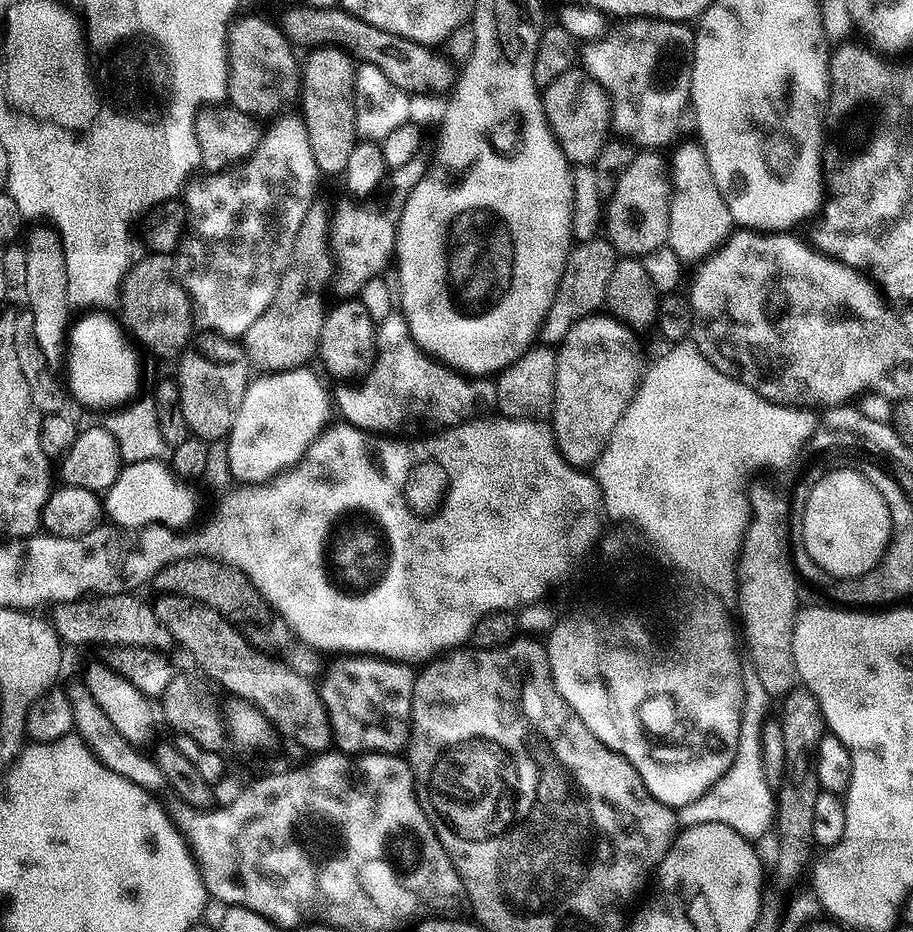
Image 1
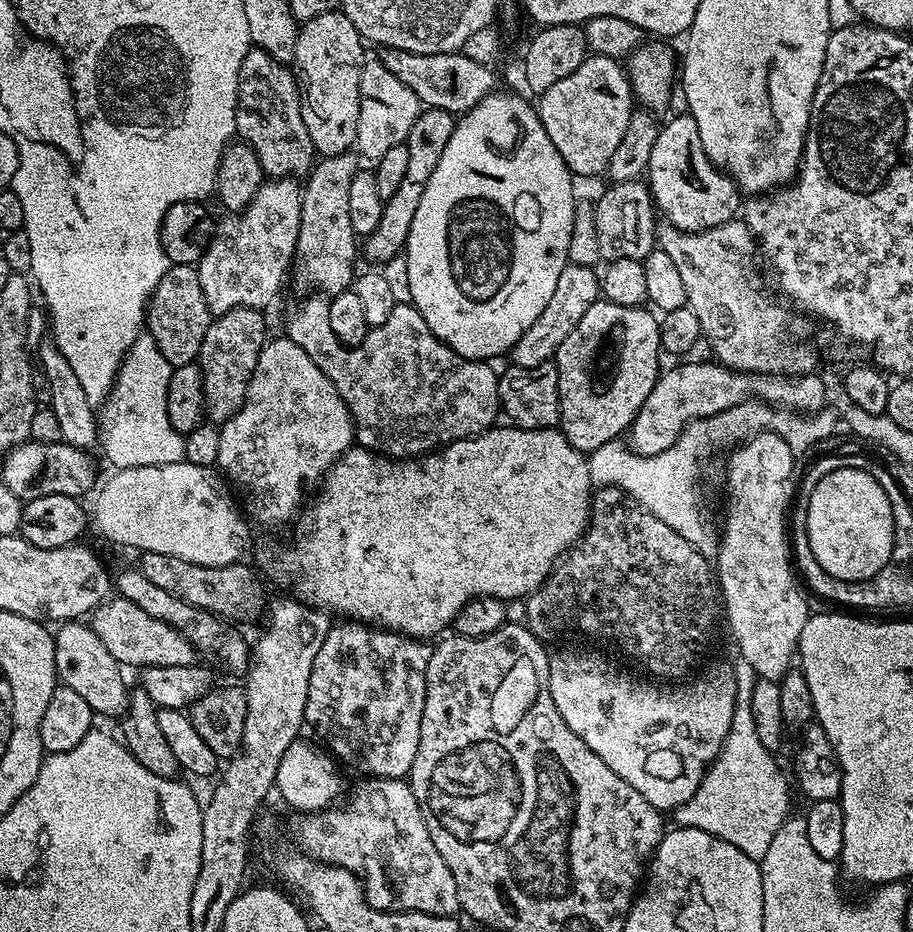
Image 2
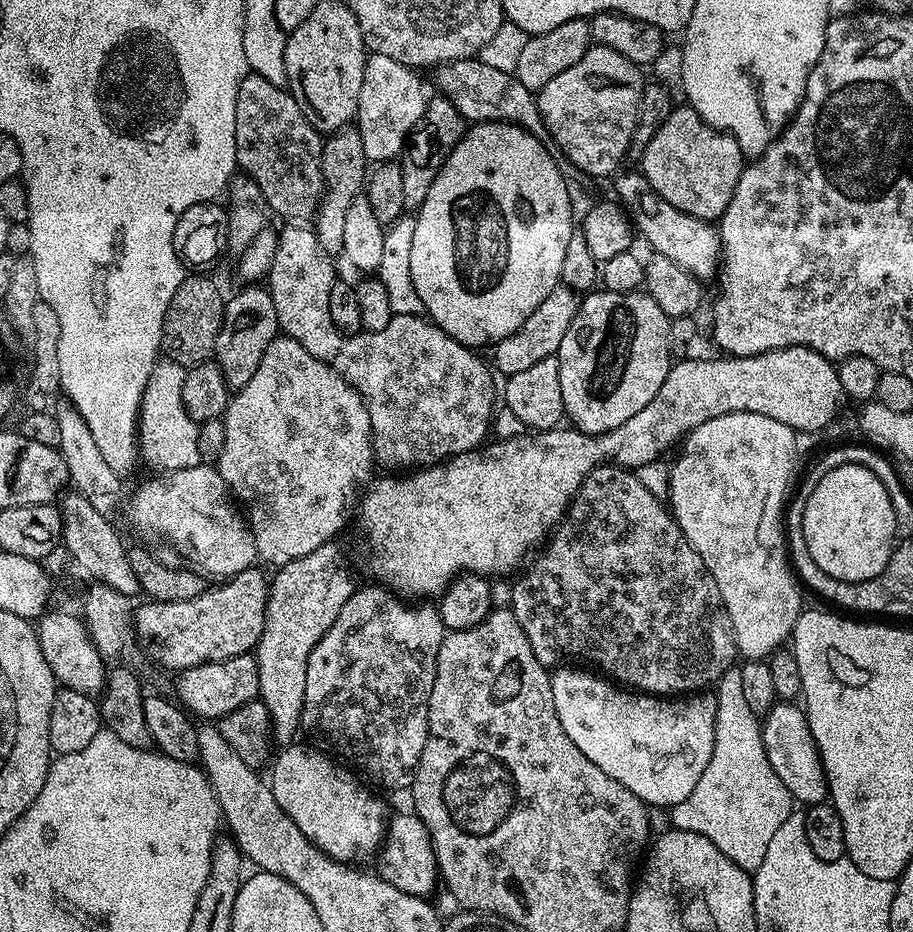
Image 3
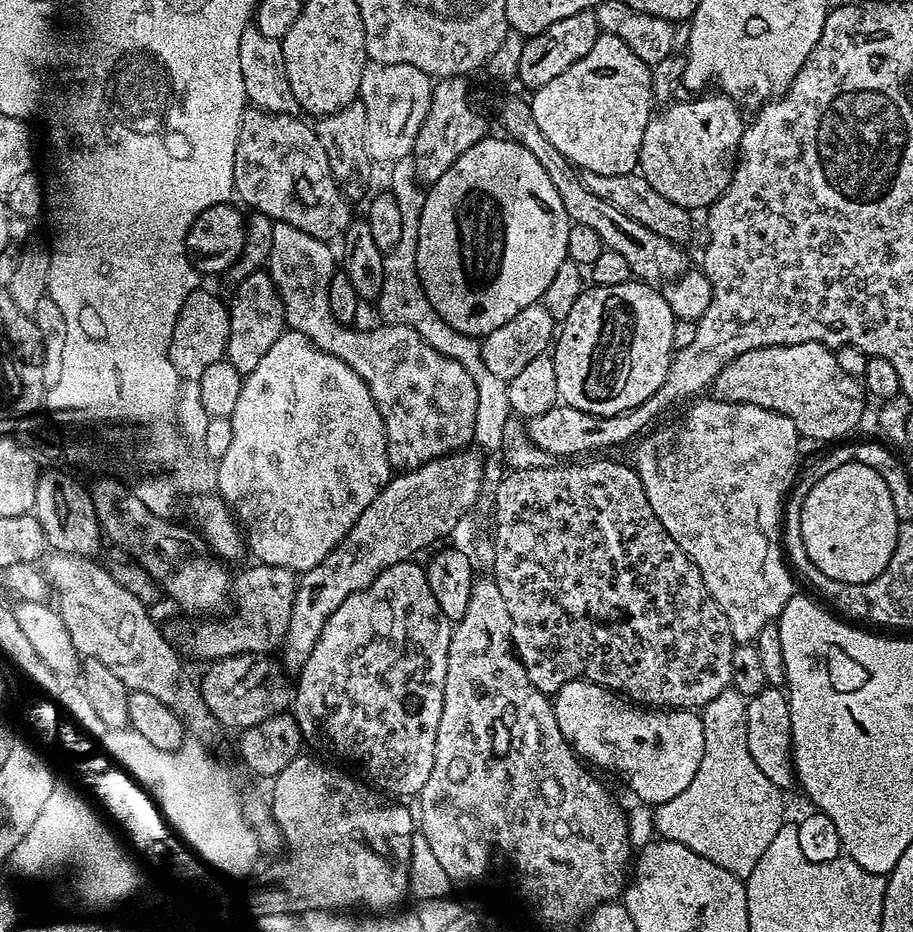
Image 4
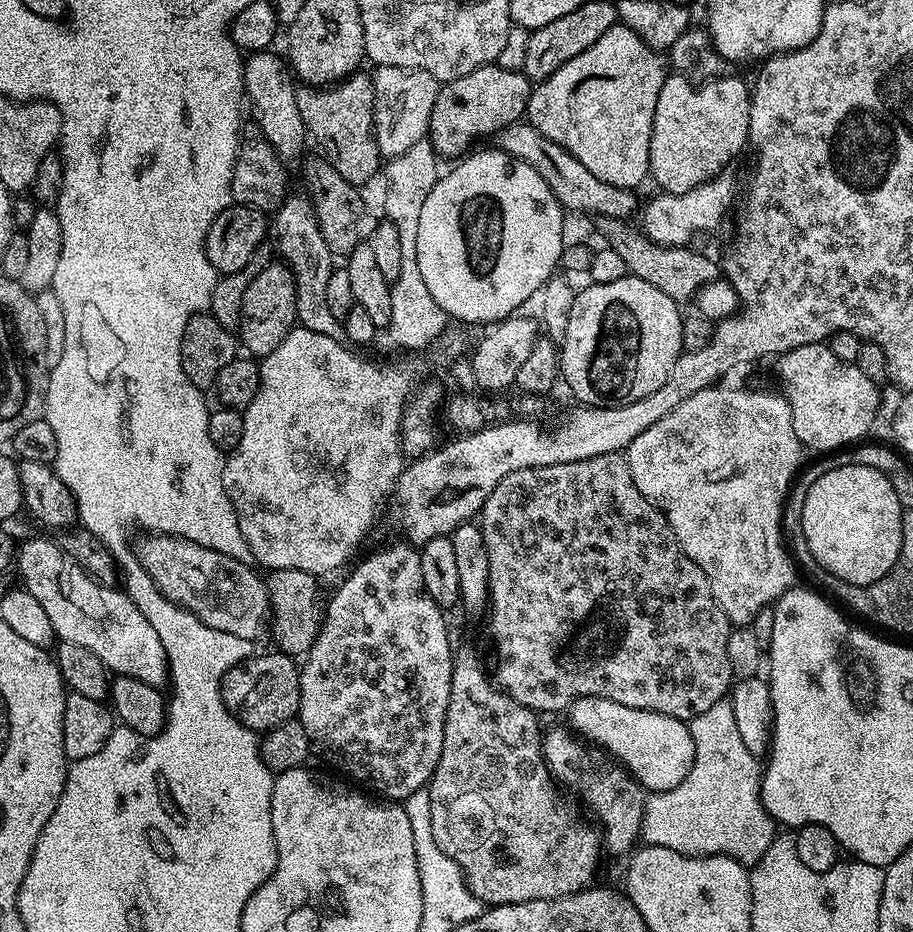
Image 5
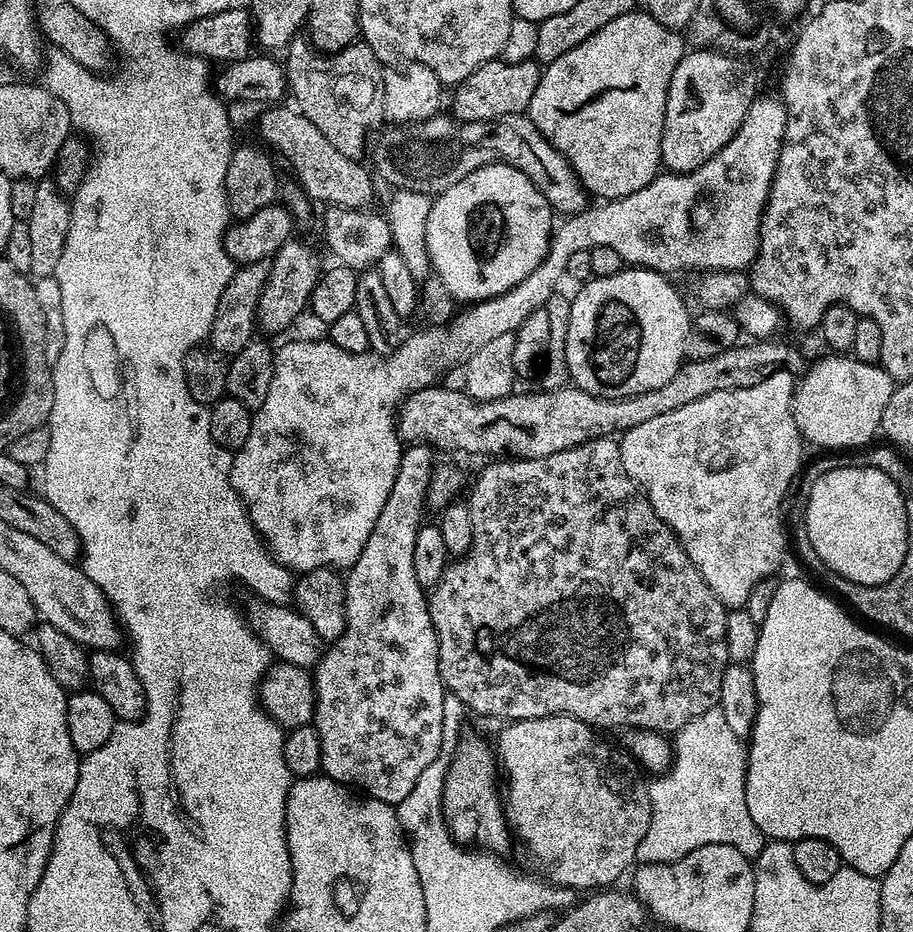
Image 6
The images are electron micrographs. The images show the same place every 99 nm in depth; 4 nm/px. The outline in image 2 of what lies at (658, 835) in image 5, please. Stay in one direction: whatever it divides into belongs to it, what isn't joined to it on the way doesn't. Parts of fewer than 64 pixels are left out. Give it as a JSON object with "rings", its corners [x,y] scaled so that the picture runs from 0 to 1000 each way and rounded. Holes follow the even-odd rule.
{"rings":[[[807,707],[805,711],[806,714],[800,717],[800,724],[804,727],[806,737],[804,768],[800,775],[800,783],[786,809],[781,813],[780,820],[772,826],[765,848],[760,848],[758,855],[738,869],[738,876],[740,876],[739,883],[744,887],[773,891],[773,895],[782,895],[782,899],[791,899],[791,903],[800,903],[800,908],[808,908],[813,916],[831,924],[839,916],[839,912],[843,912],[843,902],[848,900],[848,895],[852,895],[852,886],[857,886],[857,882],[865,874],[865,868],[863,868],[865,837],[864,834],[863,837],[859,834],[859,828],[854,825],[848,808],[839,805],[839,800],[835,800],[830,792],[830,783],[826,783],[826,769],[821,763],[821,740],[826,738],[830,729],[826,715],[821,715],[821,710],[813,707]]]}

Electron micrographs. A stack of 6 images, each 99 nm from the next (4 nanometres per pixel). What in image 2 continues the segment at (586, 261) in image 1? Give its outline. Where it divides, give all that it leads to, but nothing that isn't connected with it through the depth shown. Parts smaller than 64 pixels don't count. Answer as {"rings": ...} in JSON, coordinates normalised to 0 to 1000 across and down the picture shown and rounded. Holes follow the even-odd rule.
{"rings":[[[622,282],[611,298],[611,307],[607,307],[607,317],[602,319],[602,324],[598,324],[598,333],[589,337],[585,350],[581,350],[581,354],[576,354],[576,358],[572,358],[572,363],[567,363],[562,371],[559,379],[560,389],[567,395],[579,395],[594,393],[594,388],[605,386],[611,371],[616,371],[616,367],[624,363],[624,354],[633,350],[637,337],[646,333],[646,328],[657,317],[657,296],[654,289]]]}

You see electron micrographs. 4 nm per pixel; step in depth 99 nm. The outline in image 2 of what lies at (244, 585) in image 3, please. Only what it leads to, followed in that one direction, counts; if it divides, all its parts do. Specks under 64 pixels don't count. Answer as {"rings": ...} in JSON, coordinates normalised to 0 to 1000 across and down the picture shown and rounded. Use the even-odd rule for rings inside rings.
{"rings":[[[124,641],[102,656],[102,663],[101,672],[112,685],[112,691],[135,716],[176,717],[214,711],[215,698],[202,681],[184,668],[165,663],[142,644]]]}

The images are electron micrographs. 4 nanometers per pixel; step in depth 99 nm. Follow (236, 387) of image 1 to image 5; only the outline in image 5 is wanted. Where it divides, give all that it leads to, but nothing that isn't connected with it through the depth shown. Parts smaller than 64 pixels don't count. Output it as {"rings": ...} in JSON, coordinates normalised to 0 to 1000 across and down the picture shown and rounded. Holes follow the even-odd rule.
{"rings":[[[299,281],[291,285],[291,290],[287,290],[287,294],[283,294],[283,298],[278,298],[278,303],[274,303],[274,307],[269,307],[269,315],[265,315],[265,341],[263,342],[263,351],[261,353],[261,365],[273,383],[288,384],[294,382],[300,374],[308,369],[313,363],[313,358],[318,358],[320,353],[325,351],[324,341],[324,304],[320,297],[320,289],[310,281]]]}

